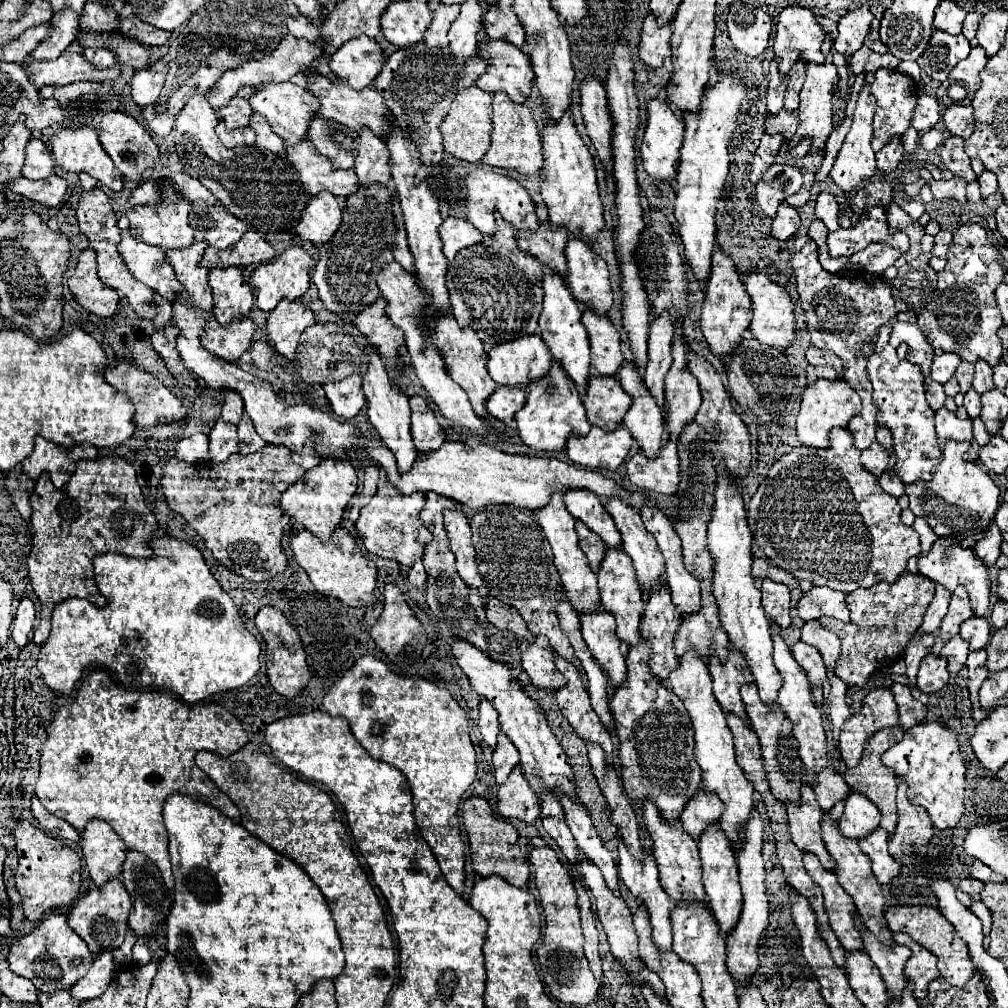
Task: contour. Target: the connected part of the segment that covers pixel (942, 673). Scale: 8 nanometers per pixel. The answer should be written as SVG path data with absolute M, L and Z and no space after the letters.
M933 651L927 653L927 657L919 665L919 675L917 675L917 687L925 693L935 693L943 689L949 681L949 671L947 671L947 661L945 657L935 655Z

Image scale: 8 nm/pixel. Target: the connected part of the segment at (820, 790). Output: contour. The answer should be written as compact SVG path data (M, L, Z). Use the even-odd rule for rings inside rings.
M833 767L821 769L811 787L813 787L815 795L817 795L817 803L825 811L829 811L839 799L845 799L849 795L849 791L851 791L849 785L843 781L843 777Z

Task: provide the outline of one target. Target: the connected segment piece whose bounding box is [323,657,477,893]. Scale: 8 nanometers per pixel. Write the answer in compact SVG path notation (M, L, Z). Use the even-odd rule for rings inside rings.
M361 657L325 695L323 709L333 717L345 717L355 739L361 747L377 761L383 761L395 769L399 769L411 787L413 807L415 807L415 823L431 847L447 883L463 893L465 889L465 845L461 839L461 829L457 821L457 807L461 795L469 789L475 779L475 749L469 737L469 721L461 705L449 695L449 691L437 687L427 679L411 679L395 675L383 661L375 657Z

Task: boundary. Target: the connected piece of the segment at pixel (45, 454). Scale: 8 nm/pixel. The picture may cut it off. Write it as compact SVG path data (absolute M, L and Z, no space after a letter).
M37 437L33 453L21 465L23 473L29 475L33 481L37 481L41 473L47 473L53 485L61 489L73 475L77 459L95 459L95 457L97 449L93 449L91 445L79 445L73 451L63 451L59 445L53 445L47 439Z

